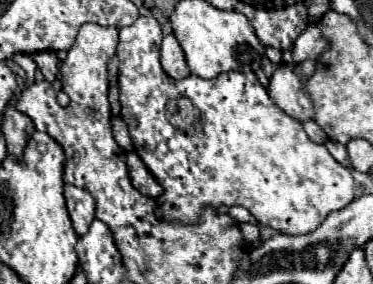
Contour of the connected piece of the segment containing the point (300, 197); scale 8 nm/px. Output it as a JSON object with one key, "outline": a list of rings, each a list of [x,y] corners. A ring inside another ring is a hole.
{"outline":[[[139,16],[137,22],[119,30],[119,102],[121,120],[129,126],[135,152],[147,170],[161,184],[163,194],[155,198],[157,220],[177,224],[199,224],[207,206],[243,206],[259,224],[289,236],[313,232],[329,212],[345,208],[355,198],[355,180],[351,170],[337,164],[323,144],[315,144],[303,130],[303,124],[285,116],[269,98],[253,72],[221,72],[205,80],[189,76],[173,80],[159,64],[161,26],[153,16]]]}

